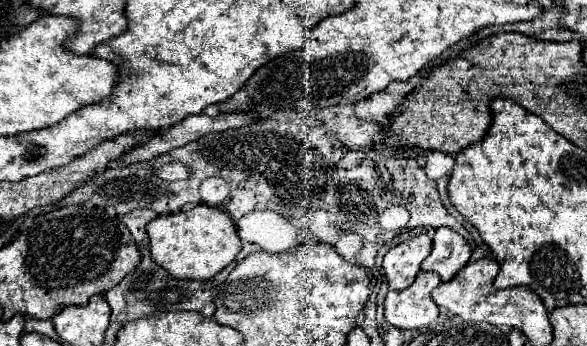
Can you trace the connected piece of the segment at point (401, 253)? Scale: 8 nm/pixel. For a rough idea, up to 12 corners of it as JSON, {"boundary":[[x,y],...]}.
{"boundary":[[428,234],[388,250],[382,268],[390,290],[408,288],[430,254]]}

